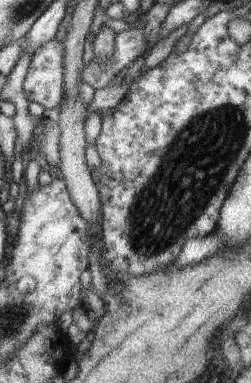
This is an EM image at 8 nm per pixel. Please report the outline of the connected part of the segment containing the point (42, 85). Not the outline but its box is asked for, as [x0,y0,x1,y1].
[24,39,64,108]

